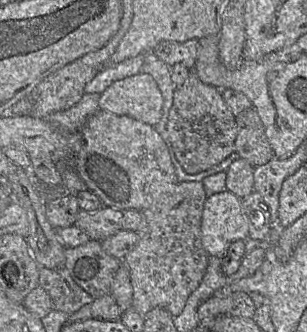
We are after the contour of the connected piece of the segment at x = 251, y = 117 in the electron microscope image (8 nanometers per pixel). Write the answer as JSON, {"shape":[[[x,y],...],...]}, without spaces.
{"shape":[[[251,106],[236,115],[235,122],[234,153],[254,167],[269,162],[274,154],[257,111]]]}

